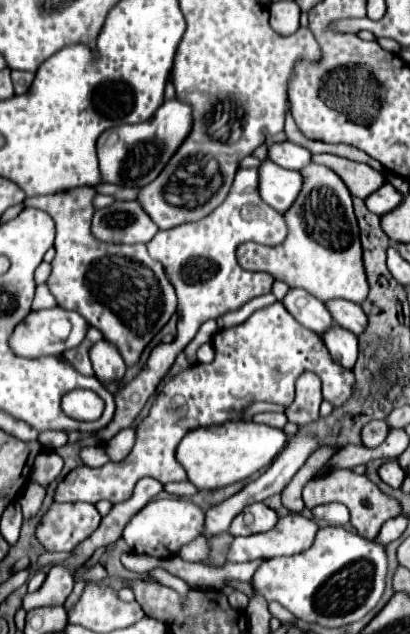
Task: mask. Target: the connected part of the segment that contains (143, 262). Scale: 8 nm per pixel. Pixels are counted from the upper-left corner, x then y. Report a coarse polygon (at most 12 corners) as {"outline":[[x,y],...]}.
{"outline":[[97,191],[27,197],[57,225],[47,285],[133,367],[177,295],[143,243],[93,237]]}

